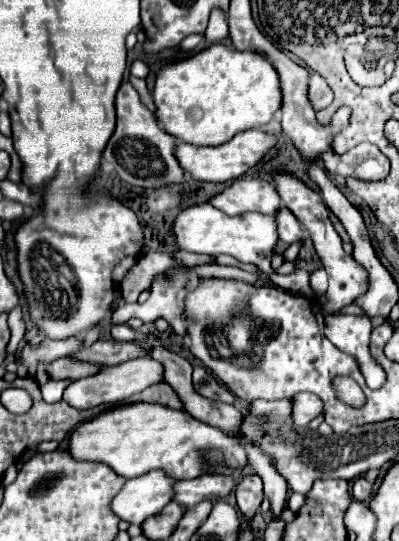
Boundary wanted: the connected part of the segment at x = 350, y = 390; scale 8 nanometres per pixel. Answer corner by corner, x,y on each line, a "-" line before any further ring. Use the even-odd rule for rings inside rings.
336,376
334,386
336,386
336,392
338,392
338,398
344,400
346,404
356,406
356,408
365,404
366,397
364,392
360,390
360,386
358,386
358,384
356,384
350,377

